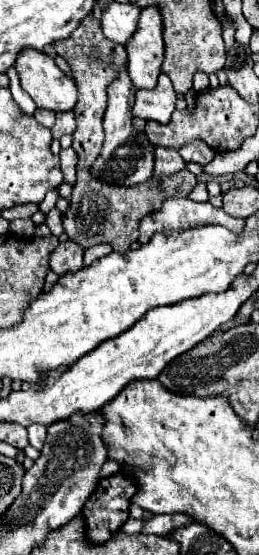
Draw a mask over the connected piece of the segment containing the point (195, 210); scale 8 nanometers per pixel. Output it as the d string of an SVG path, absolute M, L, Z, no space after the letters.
M167 198L159 210L153 210L139 222L139 244L147 244L155 232L185 230L205 224L223 224L235 234L241 232L243 220L231 218L223 209L214 208L209 202L197 204L189 198Z

